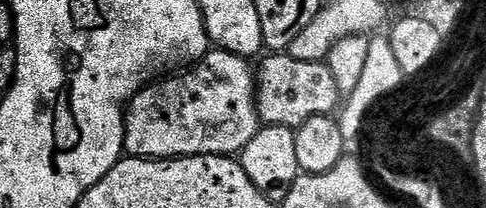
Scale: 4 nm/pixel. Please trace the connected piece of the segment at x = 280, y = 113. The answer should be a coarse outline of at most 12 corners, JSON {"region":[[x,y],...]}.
{"region":[[270,54],[258,118],[298,129],[340,104],[329,63]]}

